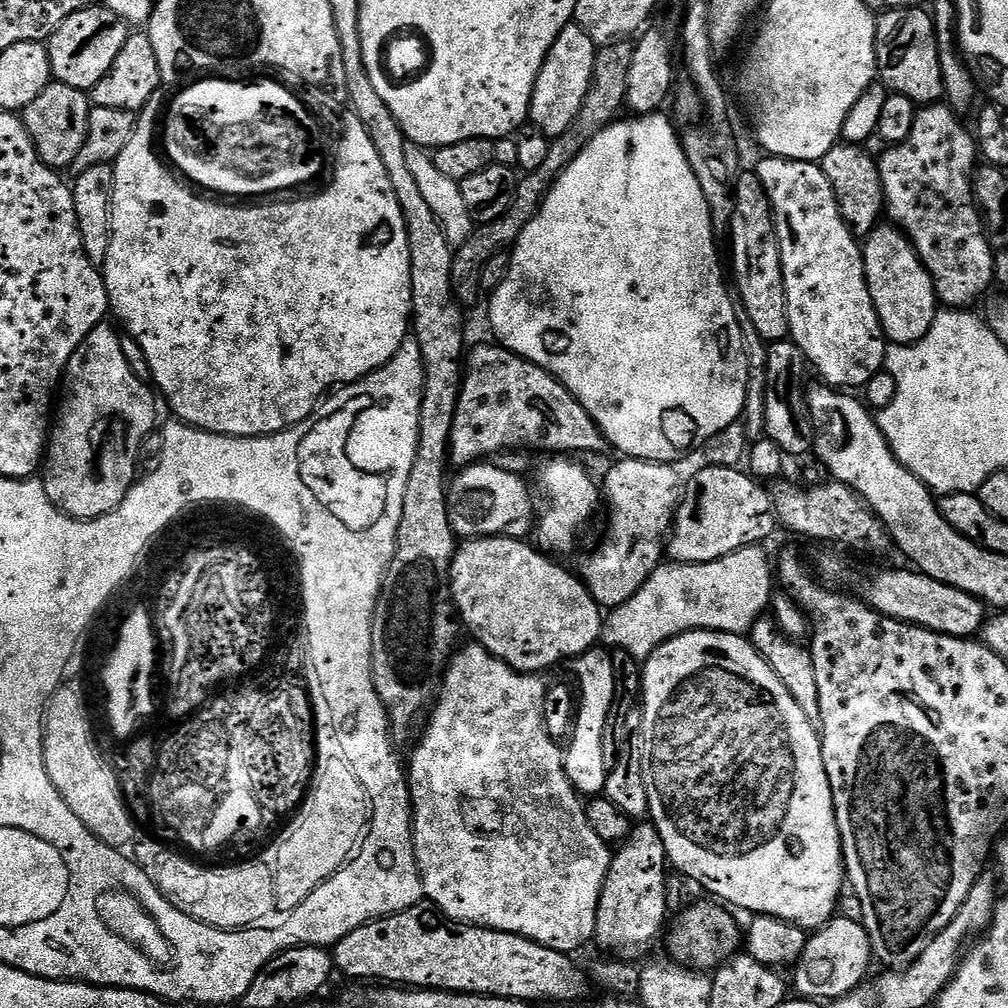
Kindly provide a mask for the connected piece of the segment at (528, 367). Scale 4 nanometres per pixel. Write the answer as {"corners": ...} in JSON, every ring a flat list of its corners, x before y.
{"corners":[[480,344,466,356,464,381,460,383,458,410,454,414,454,426,448,443,453,465,475,464,495,457,492,456,495,452,504,452,507,448,537,448,540,452,552,452,548,454,600,452,606,448,602,430,598,430,594,418,586,414,582,402,578,402,578,398,566,390,561,380,551,376,542,366,515,356,510,349,492,344]]}

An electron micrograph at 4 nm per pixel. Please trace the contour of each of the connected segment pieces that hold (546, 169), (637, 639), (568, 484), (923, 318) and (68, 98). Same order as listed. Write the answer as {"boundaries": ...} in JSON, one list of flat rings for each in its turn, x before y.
{"boundaries":[[[621,38,613,43,603,45,597,51,594,62,594,74,592,75,592,85,590,90,586,90,586,98,582,102,582,110,578,110,578,118,570,122,566,134,555,137,552,140,550,151,546,153,546,159,542,161,542,166,538,166,536,172,529,172,521,175,516,182,516,189,510,198,510,206,494,222,486,222,479,225,462,242,460,248,452,253,452,289,461,305,476,304,482,297,482,270,490,258,501,250,507,249,515,244,522,230,538,214,540,204,544,201,554,181,563,174,566,166,582,154,582,150,593,138,602,130,606,130,621,115,625,107,626,98,626,78,630,78,630,58,634,58,634,47,627,39]],[[760,546,740,548,734,554,726,554,714,562,701,564,678,564,662,562,646,578,642,590,634,594,622,606,611,609,603,617,600,625,600,640,609,649,624,648,630,658,641,662,649,660,656,648,661,648,667,640,681,636,684,632,729,632,735,636,751,633,756,621,769,611,774,599,774,564,768,561,765,549]],[[552,458,548,465,536,476,536,488,540,491,538,504,539,512,534,520,535,543,539,545,545,553,568,552,574,544,574,534,579,530,596,512,596,507,602,504,602,488,599,483,592,481,592,476,580,464,575,464,572,458]],[[877,226,862,244,864,273,884,335,892,344,913,344,928,333,938,311,936,284,907,236,895,226]],[[59,82,48,84,30,106,22,109,24,125,43,164,57,170,71,169,74,158,82,150,82,142,86,142,89,111,90,100,85,93]]]}

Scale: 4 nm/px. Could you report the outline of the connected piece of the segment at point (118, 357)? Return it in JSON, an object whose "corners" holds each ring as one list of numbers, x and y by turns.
{"corners":[[105,322,90,330,64,368,58,411,42,460,42,479,50,502,65,516,72,516,75,520,93,520,110,514,120,505,137,479,140,448,145,438,157,427,157,397,153,389,142,378,138,378,134,370,130,370,126,354,122,354,121,333,115,332,110,324]]}

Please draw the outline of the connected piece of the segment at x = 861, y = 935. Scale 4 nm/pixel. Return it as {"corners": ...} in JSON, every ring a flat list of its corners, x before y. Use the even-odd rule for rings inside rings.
{"corners":[[837,914,823,928,817,928,809,935,806,950,802,950,802,958,794,965,794,972,796,972,795,995,806,1000,821,1002,848,996,863,985,860,983,863,982,864,975,867,974,871,964,874,964,874,957,870,946,870,934,866,934,863,923,859,919,851,920,848,916]]}

